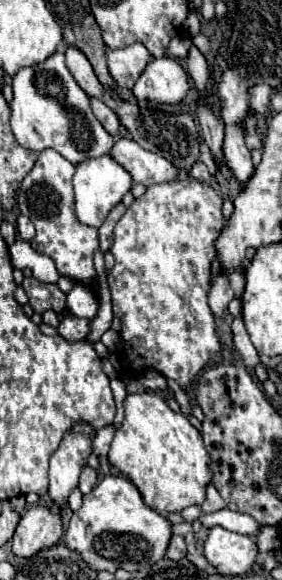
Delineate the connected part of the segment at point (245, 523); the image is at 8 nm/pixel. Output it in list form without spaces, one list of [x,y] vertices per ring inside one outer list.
[[[221,509],[217,513],[203,515],[199,521],[203,523],[203,527],[209,527],[209,529],[215,525],[221,525],[229,531],[237,531],[237,533],[243,533],[249,537],[257,537],[261,531],[261,525],[253,517],[239,513],[239,511],[231,511],[231,509]]]

